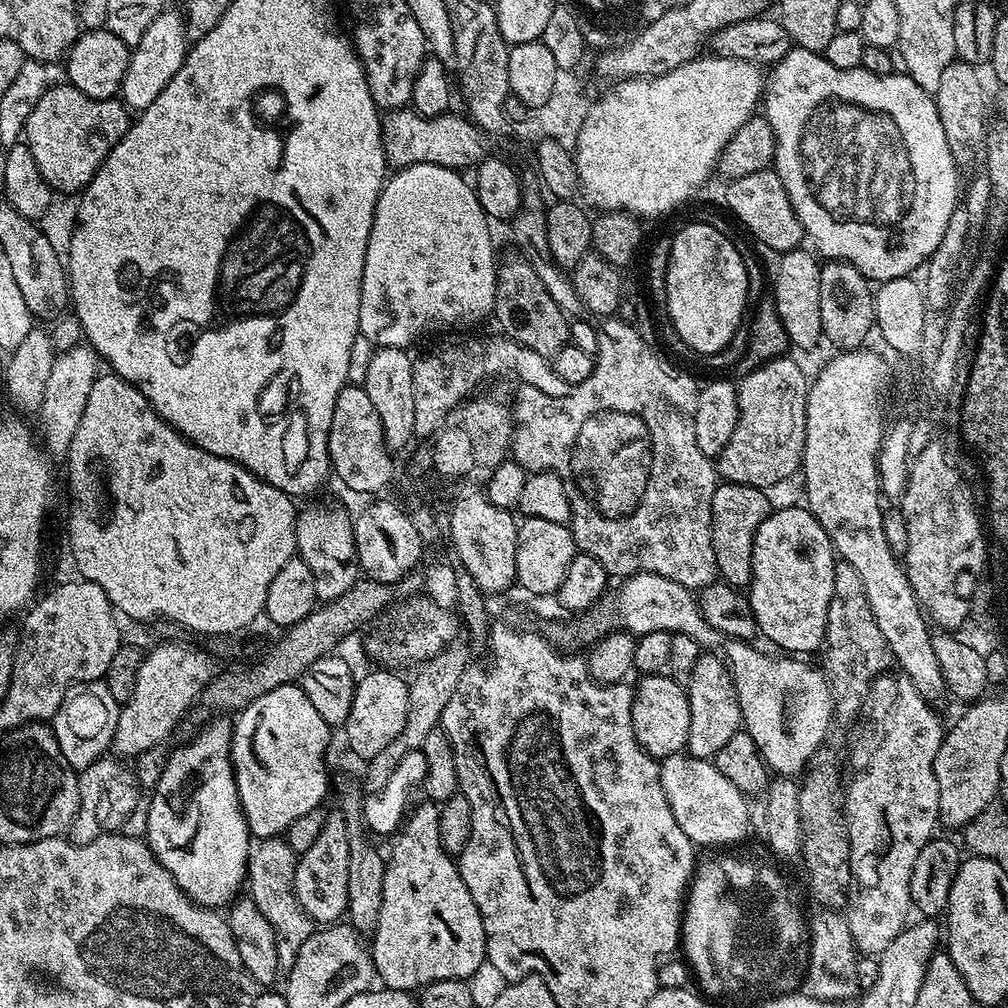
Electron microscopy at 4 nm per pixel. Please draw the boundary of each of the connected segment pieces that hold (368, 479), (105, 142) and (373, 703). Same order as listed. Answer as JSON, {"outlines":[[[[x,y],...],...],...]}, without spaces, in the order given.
{"outlines":[[[[345,386],[334,402],[334,418],[330,418],[328,462],[331,471],[352,492],[380,494],[392,480],[392,456],[382,434],[380,412],[374,410],[372,396],[362,386]]],[[[53,83],[46,90],[46,94],[42,94],[38,106],[34,106],[24,127],[22,140],[28,145],[30,154],[34,154],[34,162],[38,162],[38,174],[42,174],[44,181],[52,187],[53,193],[76,192],[75,194],[80,194],[92,181],[94,174],[110,154],[110,150],[114,150],[117,142],[128,133],[129,123],[130,109],[123,99],[95,100],[82,94],[82,90],[78,90],[70,83]]],[[[368,672],[364,677],[361,675],[356,681],[348,720],[342,725],[351,755],[353,752],[361,756],[361,761],[367,762],[398,738],[406,725],[406,706],[410,706],[410,694],[405,677],[395,676],[392,672]]]]}

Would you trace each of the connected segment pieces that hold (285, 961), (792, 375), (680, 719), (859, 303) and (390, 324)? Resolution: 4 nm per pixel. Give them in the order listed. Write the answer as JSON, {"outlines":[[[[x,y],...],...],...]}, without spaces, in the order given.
{"outlines":[[[[266,836],[257,839],[251,845],[248,853],[248,874],[246,877],[246,892],[266,914],[266,922],[274,926],[276,945],[278,946],[278,966],[281,973],[286,974],[294,966],[294,958],[298,950],[302,950],[302,942],[310,938],[314,930],[314,921],[306,914],[294,894],[294,874],[296,873],[296,861],[298,854],[290,850],[287,839],[280,836]]],[[[781,358],[779,360],[765,360],[756,369],[745,378],[739,381],[736,393],[738,394],[738,426],[734,426],[734,434],[730,434],[730,442],[726,442],[726,446],[722,450],[722,454],[715,461],[716,471],[721,481],[730,484],[745,484],[746,486],[754,486],[755,488],[771,489],[771,484],[780,484],[783,480],[788,480],[792,475],[799,473],[802,468],[804,459],[804,439],[806,438],[806,406],[808,405],[808,389],[810,387],[809,377],[804,377],[804,372],[789,358]]],[[[644,674],[632,694],[632,721],[636,741],[657,758],[678,755],[687,749],[690,729],[688,693],[668,674]]],[[[829,260],[821,263],[818,274],[818,314],[822,314],[822,336],[829,340],[836,350],[851,350],[865,343],[864,339],[874,332],[876,319],[873,304],[874,288],[867,276],[863,276],[857,268],[850,266],[845,260]]],[[[414,164],[401,167],[393,171],[384,181],[384,189],[374,210],[374,222],[370,230],[370,242],[366,246],[364,259],[364,273],[362,274],[362,290],[360,291],[360,335],[376,348],[402,348],[407,349],[408,344],[416,340],[416,336],[423,334],[427,328],[448,328],[455,320],[464,324],[476,324],[493,315],[496,306],[496,265],[498,255],[492,249],[492,232],[488,215],[476,197],[475,187],[463,180],[461,173],[455,168],[443,168],[440,165]]]]}

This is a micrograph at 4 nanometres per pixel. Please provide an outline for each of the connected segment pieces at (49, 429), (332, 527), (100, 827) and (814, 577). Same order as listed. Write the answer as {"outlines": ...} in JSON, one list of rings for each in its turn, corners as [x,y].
{"outlines":[[[[77,346],[57,355],[54,366],[50,368],[50,378],[46,378],[46,392],[42,394],[38,413],[42,444],[49,457],[67,457],[74,430],[78,430],[78,422],[82,422],[82,410],[86,410],[86,398],[101,372],[102,361],[90,346]]],[[[308,502],[296,514],[296,556],[306,566],[310,566],[310,574],[314,574],[314,590],[320,602],[336,599],[345,594],[350,586],[354,586],[361,575],[360,566],[356,562],[356,543],[354,542],[354,520],[344,508],[336,508],[331,512],[328,508]]],[[[105,754],[79,773],[80,805],[70,829],[73,844],[94,842],[94,838],[99,836],[119,833],[123,829],[120,827],[131,818],[132,811],[142,795],[142,789],[136,782],[133,769],[123,768],[119,763],[123,764],[119,759]]],[[[777,507],[773,510],[756,527],[752,543],[752,582],[746,588],[759,635],[765,636],[770,643],[777,644],[780,647],[777,649],[784,654],[819,653],[824,644],[828,611],[834,594],[837,563],[838,557],[826,530],[822,530],[822,526],[807,507]]]]}

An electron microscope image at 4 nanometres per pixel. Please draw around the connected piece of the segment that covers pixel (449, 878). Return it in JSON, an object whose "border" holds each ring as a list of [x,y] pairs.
{"border":[[[417,803],[411,809],[402,831],[395,837],[397,840],[392,856],[390,852],[384,866],[382,914],[378,914],[378,926],[370,940],[379,983],[385,988],[409,994],[440,980],[467,981],[468,976],[474,975],[486,964],[484,919],[478,906],[474,906],[474,898],[470,898],[470,890],[466,890],[466,882],[462,882],[457,861],[442,846],[439,817],[440,809],[435,803]]]}

